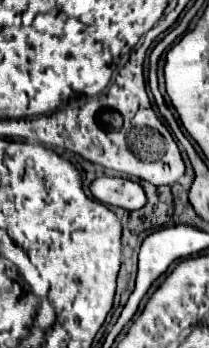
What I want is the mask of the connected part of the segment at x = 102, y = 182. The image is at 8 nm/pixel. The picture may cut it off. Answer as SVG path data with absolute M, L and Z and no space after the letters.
M96 178L90 184L94 198L108 206L120 206L124 210L140 210L146 206L146 192L140 182L128 178Z

